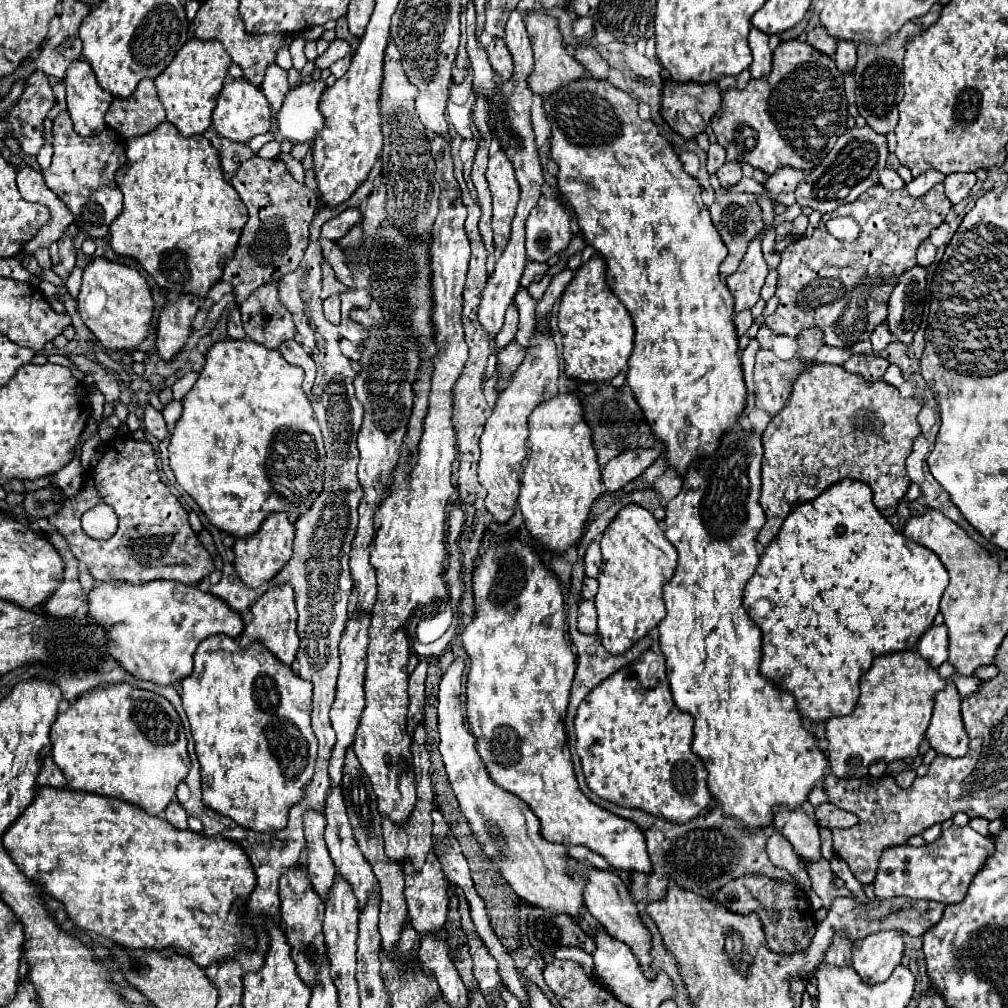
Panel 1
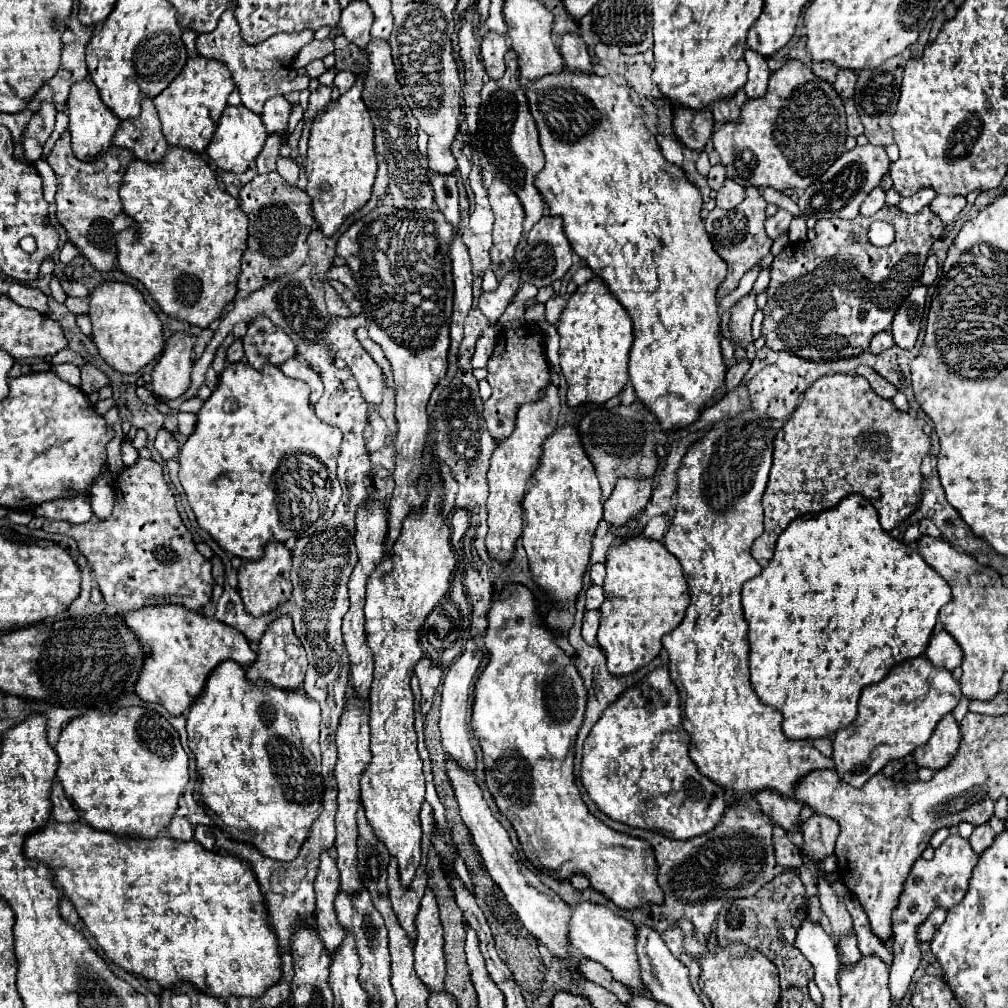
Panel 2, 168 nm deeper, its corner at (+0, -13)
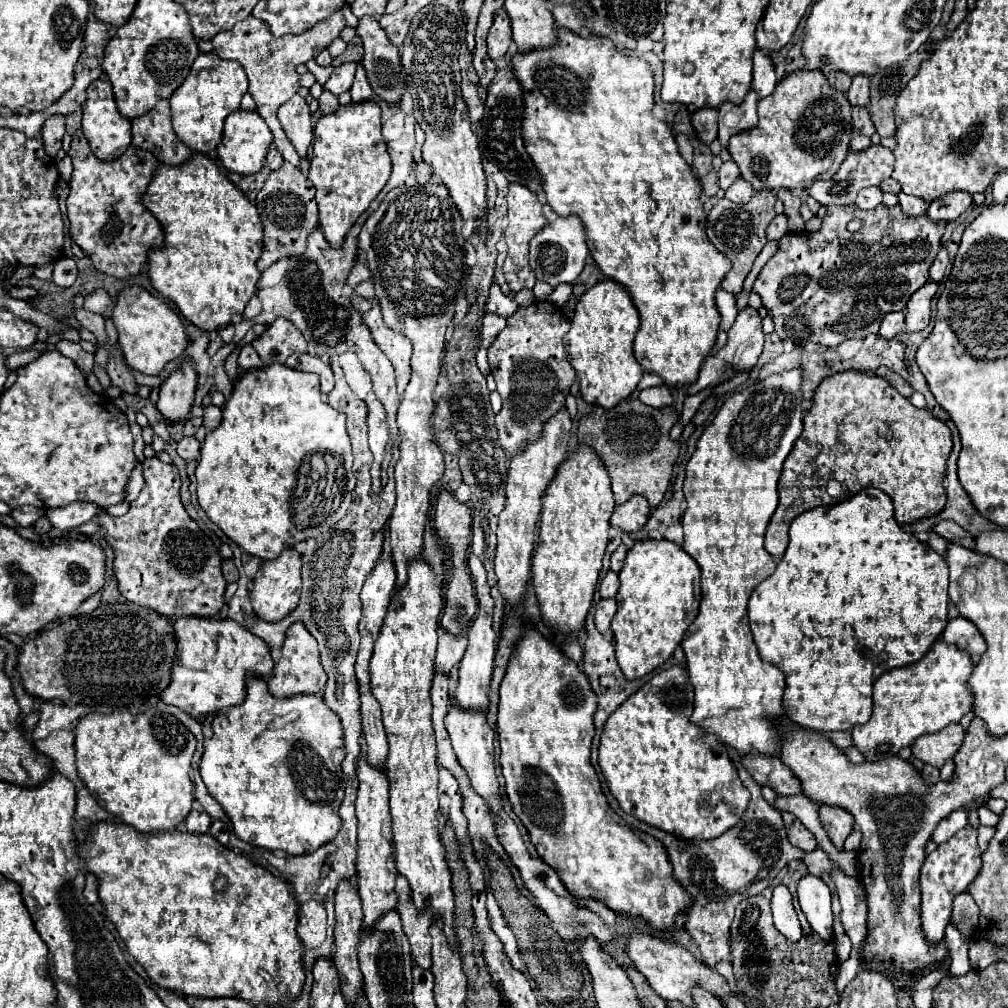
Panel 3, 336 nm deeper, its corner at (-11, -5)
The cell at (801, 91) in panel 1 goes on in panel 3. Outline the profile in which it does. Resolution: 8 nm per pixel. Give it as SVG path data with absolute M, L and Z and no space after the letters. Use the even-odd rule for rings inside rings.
M797 70L785 76L775 92L763 100L759 100L759 124L753 130L735 134L729 140L729 154L733 162L741 168L741 178L747 180L755 192L759 190L797 190L809 188L819 178L831 178L839 170L841 162L849 152L851 140L851 104L845 94L839 94L829 86L823 72L813 70Z

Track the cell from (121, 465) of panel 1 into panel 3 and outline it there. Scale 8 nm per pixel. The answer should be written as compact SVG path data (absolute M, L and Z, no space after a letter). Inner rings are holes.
M147 458L143 462L143 476L145 488L141 490L139 498L131 504L125 516L113 518L109 514L101 516L101 528L109 546L115 552L113 572L119 580L119 592L139 606L155 608L159 614L167 618L183 618L183 616L197 616L197 618L213 618L221 612L225 604L225 578L221 574L221 554L215 544L201 532L195 520L185 512L179 500L179 486L181 478L173 464L163 464L159 458Z

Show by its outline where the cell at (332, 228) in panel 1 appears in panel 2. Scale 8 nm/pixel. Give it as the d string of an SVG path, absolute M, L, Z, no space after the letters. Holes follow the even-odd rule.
M378 206L364 218L356 220L348 230L338 238L336 254L346 260L354 280L358 284L358 300L364 306L364 316L370 322L368 332L376 340L386 358L392 364L394 382L396 382L396 470L394 470L394 494L390 498L390 518L388 518L388 544L400 536L402 520L410 510L420 508L424 494L416 490L414 482L422 472L424 442L430 430L426 406L436 384L446 376L446 356L450 346L450 314L452 314L452 266L448 256L450 244L450 224L444 220L438 208L432 210L398 210L394 206Z

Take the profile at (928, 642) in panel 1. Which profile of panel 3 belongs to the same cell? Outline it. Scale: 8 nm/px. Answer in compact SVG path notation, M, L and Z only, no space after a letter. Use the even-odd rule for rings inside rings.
M963 616L953 618L953 620L947 622L945 632L943 632L943 640L949 642L949 644L959 646L961 650L965 650L969 654L983 654L985 648L987 648L985 638L977 630L977 626Z

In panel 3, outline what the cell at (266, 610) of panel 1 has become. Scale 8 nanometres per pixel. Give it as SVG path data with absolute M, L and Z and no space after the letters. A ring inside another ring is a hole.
M295 622L287 632L287 638L281 650L281 660L275 664L273 676L267 678L269 692L277 698L287 698L297 694L319 694L323 692L325 682L327 682L327 674L319 662L317 640L303 628L301 622Z

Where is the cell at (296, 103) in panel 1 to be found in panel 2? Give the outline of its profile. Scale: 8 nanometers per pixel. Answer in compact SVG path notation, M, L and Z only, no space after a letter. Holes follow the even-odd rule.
M318 86L312 94L310 94L310 104L308 110L302 116L302 122L310 122L312 118L316 118L316 114L330 102L330 86Z

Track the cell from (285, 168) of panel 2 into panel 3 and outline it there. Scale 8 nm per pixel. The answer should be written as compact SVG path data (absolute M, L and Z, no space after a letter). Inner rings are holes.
M335 12L333 16L329 16L327 20L321 20L319 24L315 24L311 30L303 32L303 36L293 36L293 34L287 34L287 36L281 36L281 38L275 38L267 24L263 24L263 20L255 20L253 16L241 20L239 24L235 24L233 30L227 30L227 32L219 32L215 38L213 38L213 46L215 46L215 54L223 60L237 60L245 72L247 72L247 80L249 80L249 94L253 96L255 104L257 104L257 112L259 116L267 122L269 130L273 132L273 144L275 148L281 152L281 156L299 166L299 154L297 150L293 148L293 144L287 140L285 132L281 130L281 124L277 120L277 108L289 100L293 94L297 94L299 90L299 74L295 72L295 66L297 64L305 64L309 62L311 58L315 58L321 50L329 48L329 44L339 38L341 30L345 28L345 18L339 12Z

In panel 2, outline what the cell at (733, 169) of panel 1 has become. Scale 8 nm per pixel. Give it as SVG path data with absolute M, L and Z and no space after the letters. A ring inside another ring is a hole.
M726 178L724 186L718 190L716 194L716 206L718 208L726 208L732 210L736 208L740 202L744 200L744 188L740 184L736 184L732 178Z

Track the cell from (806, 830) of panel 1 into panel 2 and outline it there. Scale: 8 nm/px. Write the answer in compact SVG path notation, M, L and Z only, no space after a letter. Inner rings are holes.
M758 792L756 800L772 824L784 828L786 832L800 830L800 804L796 800L784 800L776 792Z

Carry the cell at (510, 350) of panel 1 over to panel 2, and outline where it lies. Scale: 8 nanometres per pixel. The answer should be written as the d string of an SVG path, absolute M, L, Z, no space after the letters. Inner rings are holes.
M524 324L516 330L502 330L486 370L486 380L492 386L492 396L484 402L484 420L492 438L500 442L512 434L514 414L518 406L524 402L538 400L550 382L550 368L544 354L544 336L532 324Z

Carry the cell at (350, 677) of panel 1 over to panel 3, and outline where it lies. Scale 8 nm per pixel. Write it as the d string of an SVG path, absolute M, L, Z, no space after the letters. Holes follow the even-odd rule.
M359 758L359 792L357 792L357 820L359 820L359 850L357 850L357 890L363 904L363 926L375 926L383 912L395 910L395 846L391 844L391 814L389 814L389 782L383 772Z

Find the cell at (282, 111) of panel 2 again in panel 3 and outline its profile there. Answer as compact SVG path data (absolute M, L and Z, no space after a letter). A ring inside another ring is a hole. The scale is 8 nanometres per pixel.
M299 94L291 96L291 100L287 100L287 102L283 102L279 106L277 118L281 122L283 132L287 134L287 138L291 140L291 144L299 152L299 156L305 158L307 148L309 148L309 144L313 140L311 112L309 112L309 106L307 106L305 98L299 96Z

